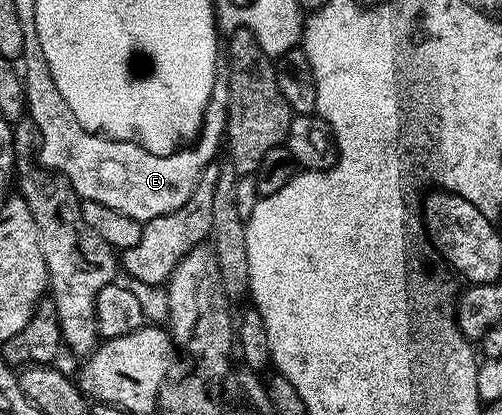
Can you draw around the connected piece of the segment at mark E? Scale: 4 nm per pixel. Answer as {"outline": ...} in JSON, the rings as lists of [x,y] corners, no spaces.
{"outline":[[[34,46],[23,54],[24,64],[27,112],[41,135],[40,159],[66,176],[82,200],[111,206],[111,210],[142,222],[171,214],[189,201],[203,170],[215,160],[214,156],[197,156],[197,148],[201,148],[201,140],[205,140],[205,124],[209,124],[209,106],[217,89],[217,79],[210,85],[193,132],[181,137],[173,148],[157,152],[135,136],[115,136],[85,125],[57,84],[56,73],[41,47]]]}

